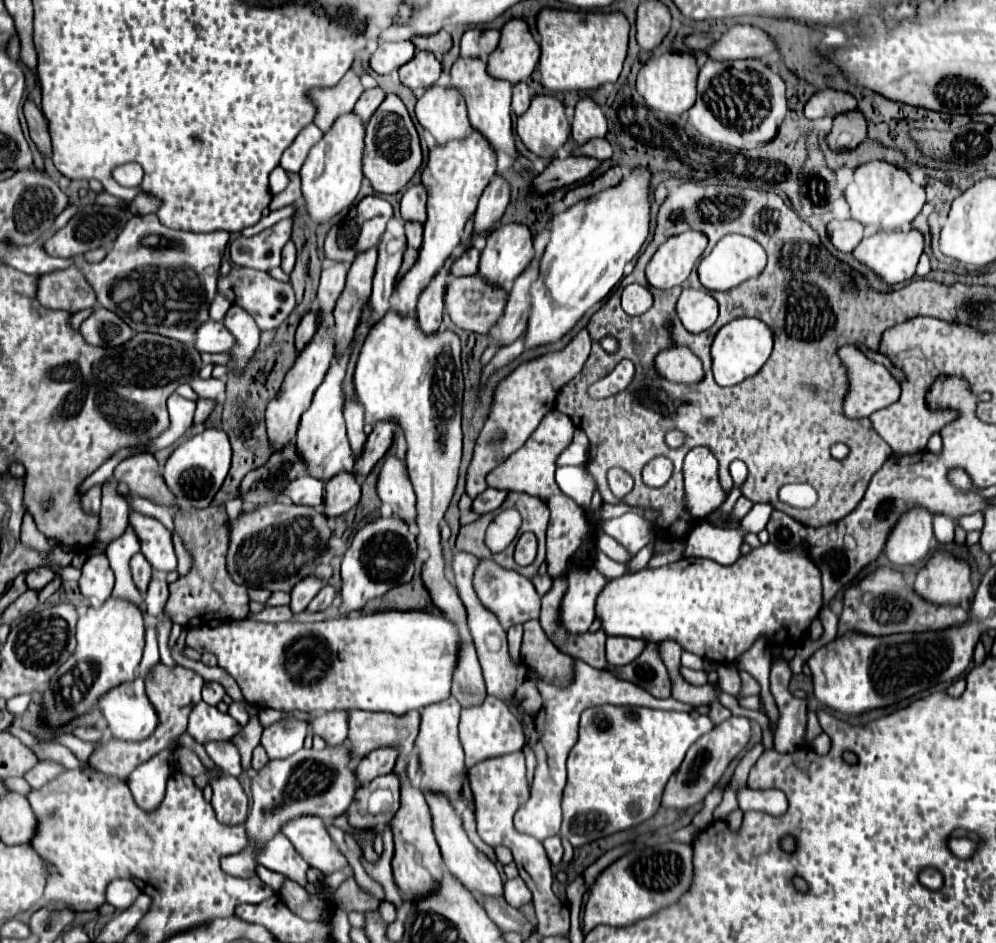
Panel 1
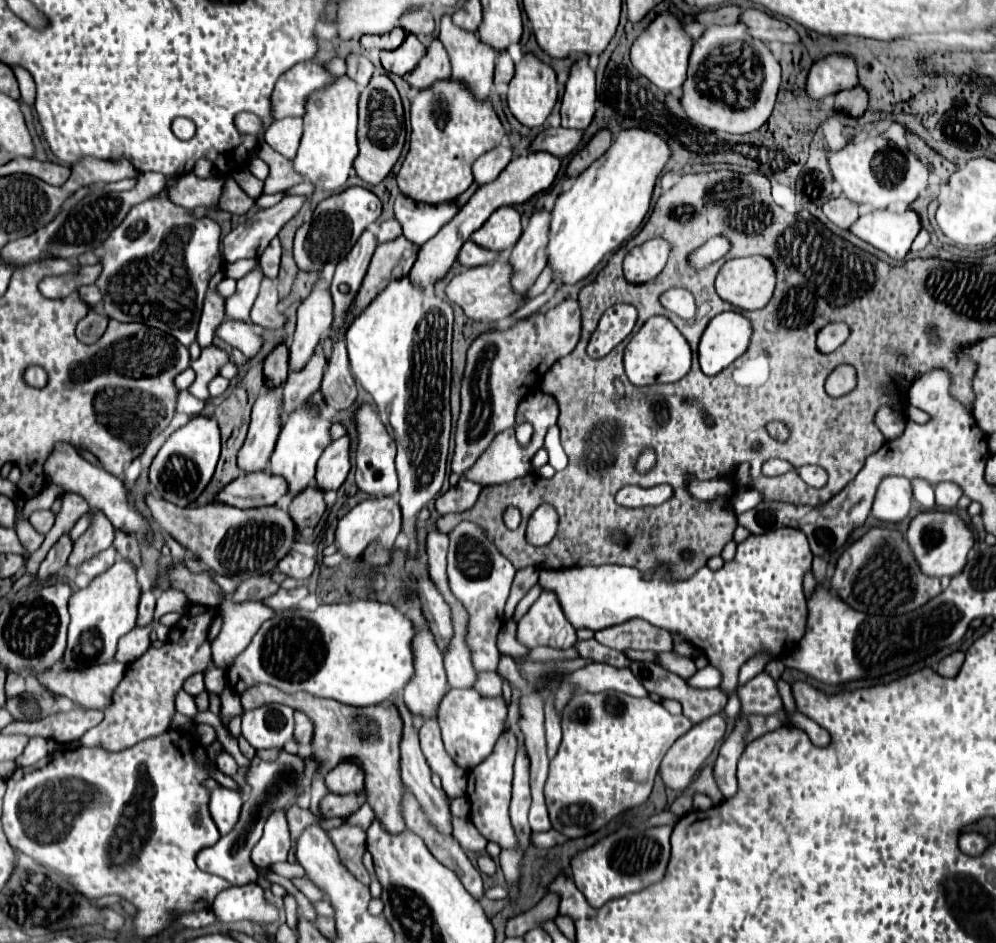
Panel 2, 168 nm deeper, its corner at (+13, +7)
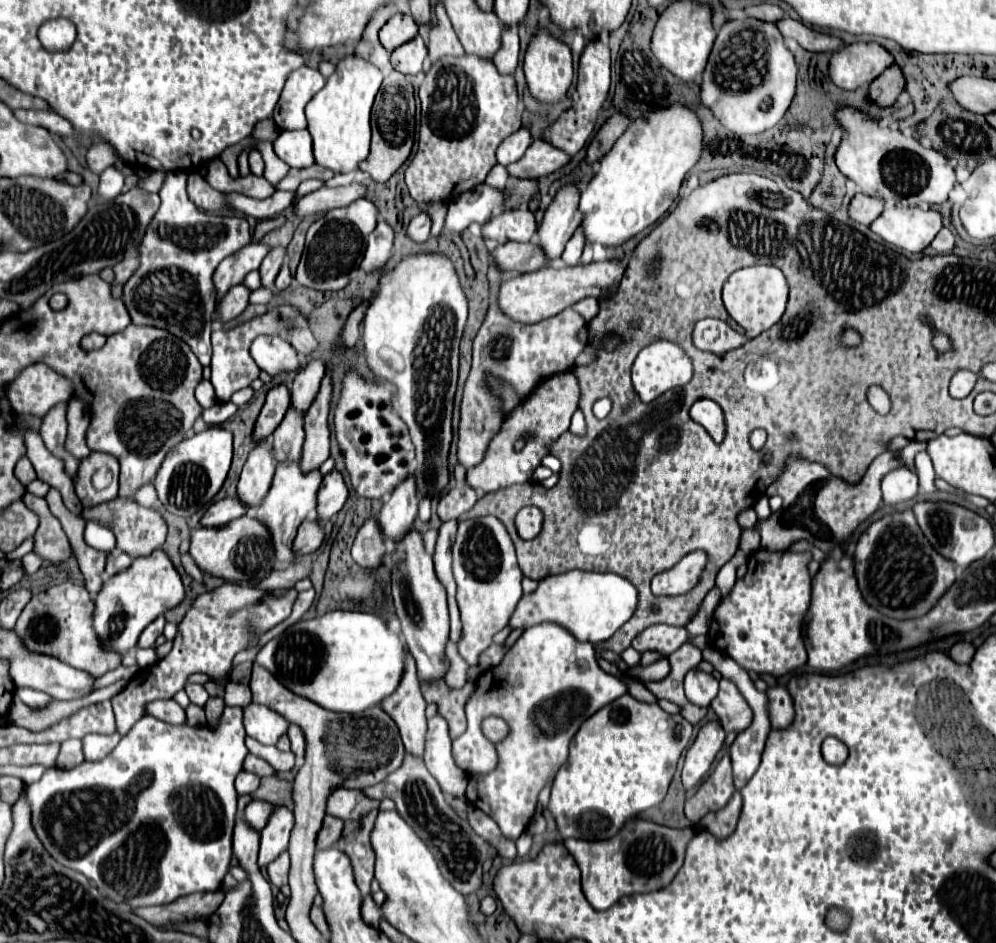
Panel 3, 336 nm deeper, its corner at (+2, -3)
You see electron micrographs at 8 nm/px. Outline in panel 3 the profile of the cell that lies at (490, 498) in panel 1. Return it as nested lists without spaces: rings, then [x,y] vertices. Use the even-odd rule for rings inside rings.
[[[456,484],[454,490],[450,490],[438,504],[438,516],[442,522],[456,520],[464,512],[472,510],[478,502],[478,494],[468,484]]]

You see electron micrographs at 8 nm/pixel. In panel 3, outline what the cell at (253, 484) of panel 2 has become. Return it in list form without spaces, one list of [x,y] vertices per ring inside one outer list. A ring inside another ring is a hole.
[[[224,498],[224,500],[218,500],[216,504],[212,504],[206,510],[200,524],[216,528],[216,526],[228,524],[228,522],[232,522],[232,520],[244,516],[244,514],[248,514],[248,508],[240,498]]]

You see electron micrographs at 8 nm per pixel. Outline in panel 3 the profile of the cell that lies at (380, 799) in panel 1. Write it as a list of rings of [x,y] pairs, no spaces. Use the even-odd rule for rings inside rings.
[[[326,816],[324,818],[324,826],[320,830],[320,836],[316,840],[316,846],[318,848],[330,848],[330,846],[334,846],[340,840],[342,828],[344,828],[344,820],[340,820],[336,816]]]

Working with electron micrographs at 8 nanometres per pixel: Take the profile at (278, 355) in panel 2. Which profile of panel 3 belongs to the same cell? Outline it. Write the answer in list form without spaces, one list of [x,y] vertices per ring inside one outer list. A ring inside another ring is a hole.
[[[284,384],[274,386],[268,396],[266,396],[266,404],[256,420],[256,428],[254,428],[254,440],[260,442],[262,438],[268,438],[276,426],[282,422],[286,410],[290,408],[290,392]]]

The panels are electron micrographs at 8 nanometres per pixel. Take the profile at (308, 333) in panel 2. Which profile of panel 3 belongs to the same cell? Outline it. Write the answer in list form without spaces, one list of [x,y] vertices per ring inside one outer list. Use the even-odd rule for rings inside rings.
[[[320,358],[310,360],[302,370],[298,370],[292,384],[292,406],[304,408],[304,412],[308,410],[308,404],[312,404],[312,400],[316,398],[324,370],[326,370],[326,364]]]

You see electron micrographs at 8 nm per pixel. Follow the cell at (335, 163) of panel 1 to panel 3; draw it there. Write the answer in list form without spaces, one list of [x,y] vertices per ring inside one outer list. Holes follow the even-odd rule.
[[[346,56],[338,62],[336,72],[326,80],[326,86],[308,102],[308,132],[314,140],[314,158],[318,166],[324,166],[334,174],[344,174],[356,170],[368,156],[370,110],[382,78],[382,72],[372,68],[372,64],[358,60],[356,56]]]

